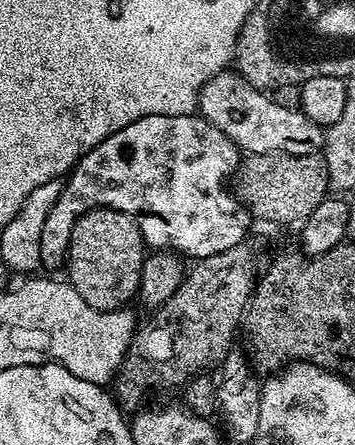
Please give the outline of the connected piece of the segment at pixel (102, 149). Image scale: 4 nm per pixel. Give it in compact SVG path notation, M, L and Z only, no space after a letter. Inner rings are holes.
M199 113L191 115L147 115L122 129L118 129L110 137L106 137L98 145L81 155L75 170L67 176L61 186L58 201L54 201L54 209L50 209L50 217L42 224L42 241L40 242L40 261L46 268L56 267L68 257L70 233L80 217L94 207L109 207L115 211L126 213L135 219L142 233L145 244L152 249L163 249L165 252L179 253L189 260L197 261L221 253L239 243L245 242L248 236L250 216L248 210L240 204L231 190L224 188L224 178L235 176L240 165L242 152L222 129L204 118ZM96 171L112 171L112 183L103 179Z

